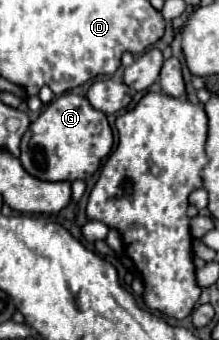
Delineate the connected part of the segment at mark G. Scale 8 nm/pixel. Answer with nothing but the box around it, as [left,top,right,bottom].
[20,94,114,180]

